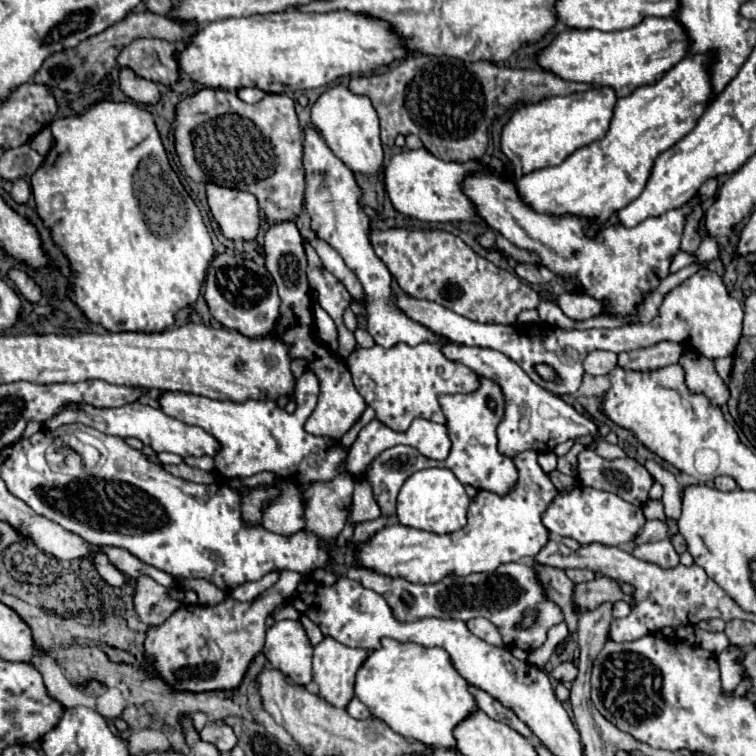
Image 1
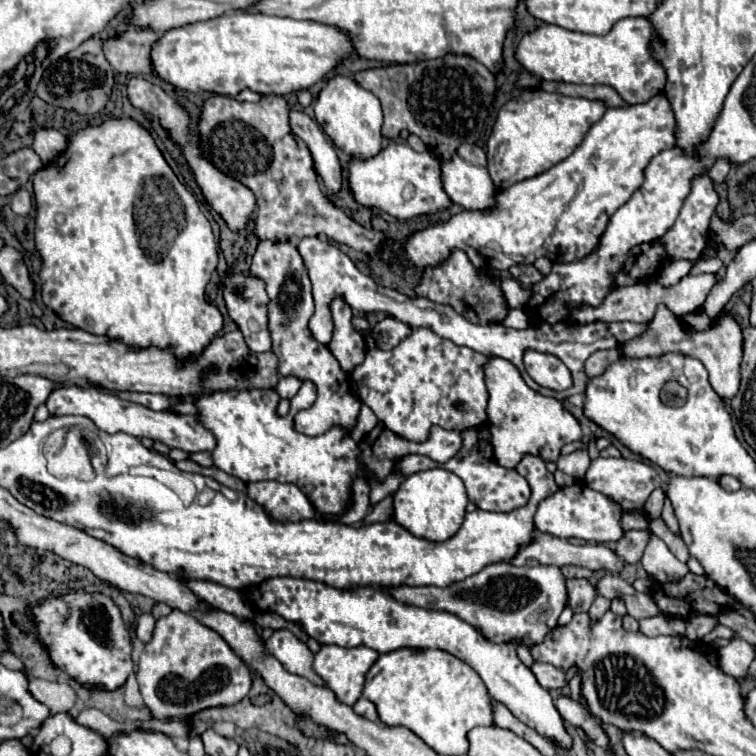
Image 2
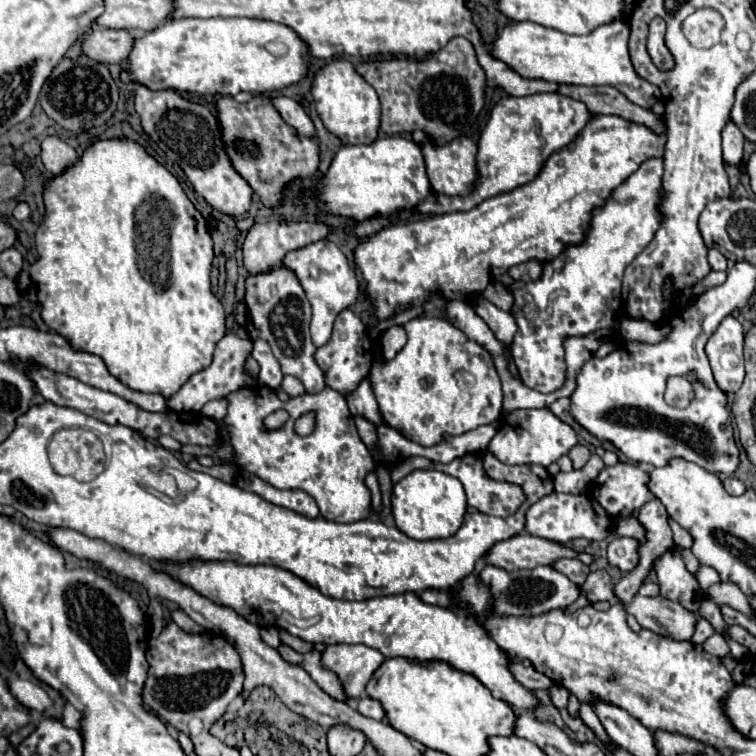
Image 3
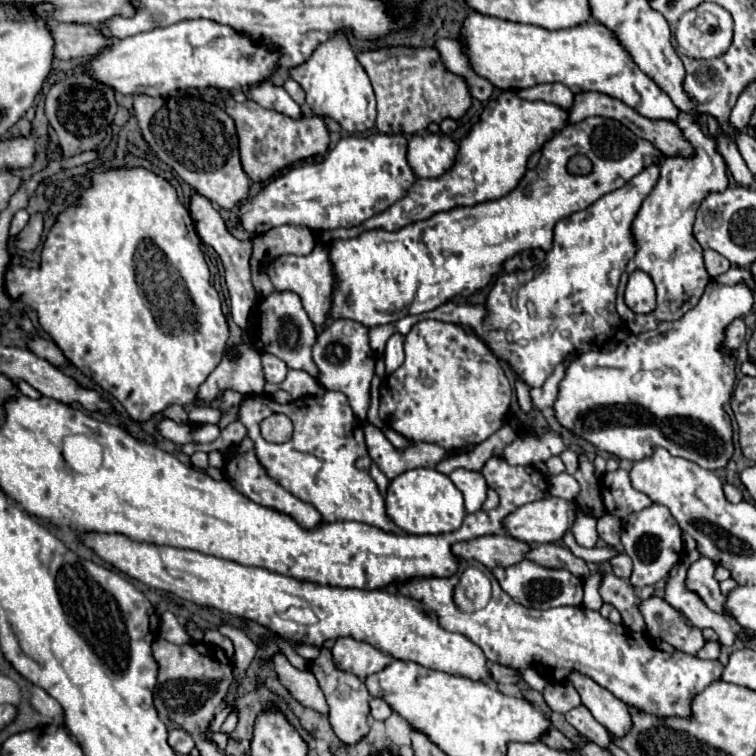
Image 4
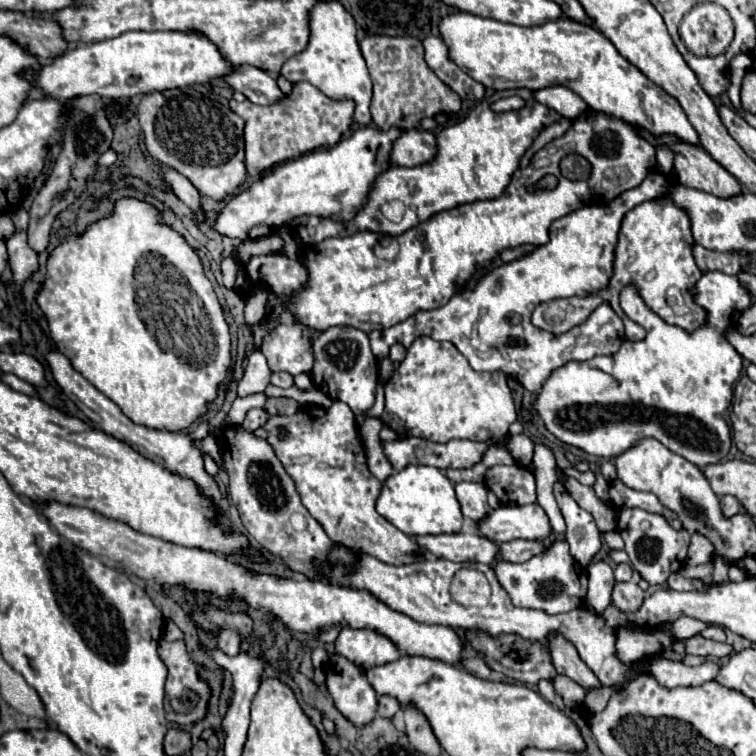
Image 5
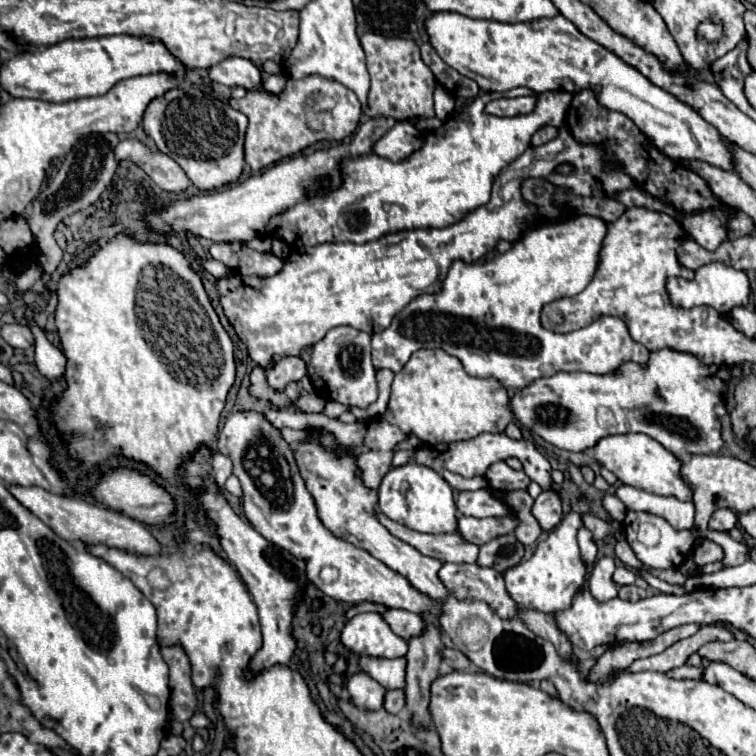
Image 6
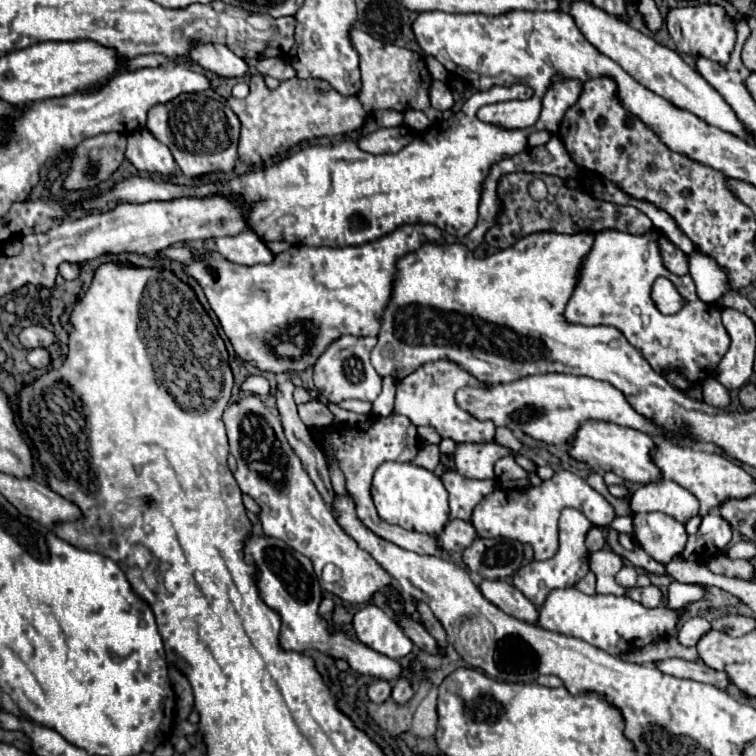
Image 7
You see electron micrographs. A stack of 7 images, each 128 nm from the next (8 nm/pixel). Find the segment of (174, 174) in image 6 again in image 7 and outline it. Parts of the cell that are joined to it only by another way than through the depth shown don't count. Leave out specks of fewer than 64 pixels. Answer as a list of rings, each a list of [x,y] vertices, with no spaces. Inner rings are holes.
[[[140,130],[128,136],[124,156],[140,172],[162,174],[162,176],[172,176],[176,172],[176,162],[170,150],[164,144],[160,144],[148,130]]]

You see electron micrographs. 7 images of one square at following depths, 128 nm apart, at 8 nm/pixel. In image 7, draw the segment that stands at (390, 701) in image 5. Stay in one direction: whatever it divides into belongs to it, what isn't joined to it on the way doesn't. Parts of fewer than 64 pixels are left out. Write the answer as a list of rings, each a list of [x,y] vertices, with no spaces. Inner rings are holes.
[[[398,678],[392,686],[392,700],[396,704],[406,704],[410,698],[412,698],[414,690],[412,690],[412,684],[408,678]]]

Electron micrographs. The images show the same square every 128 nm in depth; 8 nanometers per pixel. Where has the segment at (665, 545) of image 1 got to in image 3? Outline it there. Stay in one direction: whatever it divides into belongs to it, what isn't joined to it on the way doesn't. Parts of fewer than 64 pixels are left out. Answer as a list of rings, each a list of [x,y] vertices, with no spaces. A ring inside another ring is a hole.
[[[630,514],[630,516],[624,516],[616,522],[616,534],[618,536],[632,536],[632,538],[638,538],[640,542],[646,540],[646,530],[644,526],[638,522],[636,514]],[[664,552],[654,560],[652,570],[658,576],[658,586],[664,598],[680,602],[684,608],[698,612],[702,602],[702,588],[696,578],[686,570],[680,554]]]

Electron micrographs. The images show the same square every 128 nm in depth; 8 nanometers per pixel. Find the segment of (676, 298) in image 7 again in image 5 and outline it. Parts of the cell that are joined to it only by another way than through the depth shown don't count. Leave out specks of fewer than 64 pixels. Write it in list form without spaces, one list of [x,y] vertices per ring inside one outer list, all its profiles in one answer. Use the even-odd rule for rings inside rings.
[[[706,272],[698,280],[698,284],[692,288],[696,304],[706,310],[708,318],[704,324],[694,330],[686,332],[678,326],[666,324],[658,314],[654,314],[646,302],[642,300],[638,288],[634,284],[626,284],[620,292],[620,306],[626,312],[626,316],[634,322],[640,322],[646,328],[646,338],[642,342],[634,344],[634,350],[618,350],[610,356],[594,356],[592,360],[572,360],[558,370],[552,372],[552,376],[546,380],[544,388],[540,390],[534,410],[544,420],[544,426],[562,442],[572,444],[576,448],[586,450],[588,454],[594,454],[598,458],[616,458],[628,448],[636,446],[642,438],[656,438],[662,442],[668,450],[674,454],[686,458],[688,462],[696,464],[698,468],[704,468],[708,464],[716,464],[724,460],[730,452],[730,426],[722,418],[722,412],[730,406],[732,400],[732,384],[740,376],[742,370],[742,358],[734,350],[734,346],[726,340],[726,332],[730,324],[734,326],[740,314],[752,304],[748,292],[740,288],[740,282],[736,276],[724,276],[722,272]],[[678,418],[692,418],[696,422],[670,422]]]

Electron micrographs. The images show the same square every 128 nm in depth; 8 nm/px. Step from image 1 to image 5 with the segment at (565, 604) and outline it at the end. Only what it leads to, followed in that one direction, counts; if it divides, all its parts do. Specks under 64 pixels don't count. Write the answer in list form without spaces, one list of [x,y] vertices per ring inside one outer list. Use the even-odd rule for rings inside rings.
[[[616,582],[612,590],[612,604],[620,612],[636,612],[644,602],[644,592],[636,582]]]

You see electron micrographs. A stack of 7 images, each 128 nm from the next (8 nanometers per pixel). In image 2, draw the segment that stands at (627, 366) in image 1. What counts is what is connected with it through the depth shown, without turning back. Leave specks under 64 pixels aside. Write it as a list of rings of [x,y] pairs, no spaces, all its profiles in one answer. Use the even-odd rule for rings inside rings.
[[[660,306],[650,322],[648,332],[644,332],[644,336],[640,336],[640,340],[630,340],[628,344],[624,344],[622,354],[626,358],[658,358],[668,352],[676,352],[676,354],[696,358],[706,366],[706,370],[710,374],[710,384],[716,390],[716,394],[722,398],[732,398],[740,386],[740,356],[742,356],[742,330],[740,330],[740,326],[732,318],[722,318],[708,332],[688,334],[680,328],[678,322],[680,320],[672,312],[668,312],[668,308]]]

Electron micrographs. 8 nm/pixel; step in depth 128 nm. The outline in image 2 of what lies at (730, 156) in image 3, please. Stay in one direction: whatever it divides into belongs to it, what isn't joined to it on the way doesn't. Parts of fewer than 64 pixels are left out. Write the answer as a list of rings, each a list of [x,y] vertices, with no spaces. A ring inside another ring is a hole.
[[[718,160],[718,162],[716,162],[712,168],[710,168],[710,172],[708,172],[708,178],[710,178],[710,180],[712,180],[712,184],[716,186],[716,184],[724,182],[724,178],[726,178],[728,170],[730,170],[730,164],[728,164],[726,160]]]

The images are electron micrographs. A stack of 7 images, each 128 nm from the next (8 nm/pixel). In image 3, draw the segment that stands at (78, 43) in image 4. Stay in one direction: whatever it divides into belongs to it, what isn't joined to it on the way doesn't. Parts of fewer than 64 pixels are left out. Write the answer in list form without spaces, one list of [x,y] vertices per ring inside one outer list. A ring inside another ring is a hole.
[[[92,28],[84,40],[80,40],[82,52],[100,60],[104,64],[126,64],[132,50],[134,38],[128,30],[110,30],[110,28]]]

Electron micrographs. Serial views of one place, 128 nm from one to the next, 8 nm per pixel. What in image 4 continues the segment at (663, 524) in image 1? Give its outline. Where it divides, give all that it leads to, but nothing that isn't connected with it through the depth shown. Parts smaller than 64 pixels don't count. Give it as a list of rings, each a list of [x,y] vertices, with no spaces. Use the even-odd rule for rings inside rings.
[[[620,552],[616,554],[612,560],[610,560],[610,566],[612,566],[612,572],[616,576],[630,576],[632,574],[632,560],[628,554]]]

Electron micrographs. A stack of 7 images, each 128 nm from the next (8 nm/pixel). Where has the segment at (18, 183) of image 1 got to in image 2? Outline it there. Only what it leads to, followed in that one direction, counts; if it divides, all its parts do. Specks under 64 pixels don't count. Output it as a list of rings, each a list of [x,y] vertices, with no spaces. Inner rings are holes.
[[[18,188],[14,194],[12,194],[12,202],[10,202],[12,210],[20,216],[26,216],[32,208],[32,198],[30,198],[30,192],[26,188]]]

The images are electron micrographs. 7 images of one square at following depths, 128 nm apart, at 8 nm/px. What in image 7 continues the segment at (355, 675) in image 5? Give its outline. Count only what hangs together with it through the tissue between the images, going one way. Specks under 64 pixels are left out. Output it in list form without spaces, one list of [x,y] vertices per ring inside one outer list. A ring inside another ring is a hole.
[[[374,680],[370,686],[368,686],[368,698],[376,704],[384,702],[390,698],[390,692],[392,692],[392,684],[390,682],[384,682],[384,680]]]

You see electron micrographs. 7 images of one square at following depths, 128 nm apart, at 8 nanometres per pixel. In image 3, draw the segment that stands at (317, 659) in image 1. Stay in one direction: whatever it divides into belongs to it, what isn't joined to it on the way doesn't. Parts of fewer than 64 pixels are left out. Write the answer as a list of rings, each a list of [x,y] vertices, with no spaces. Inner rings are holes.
[[[334,644],[322,652],[322,666],[334,672],[348,700],[360,700],[372,672],[384,662],[384,656],[364,644]]]

